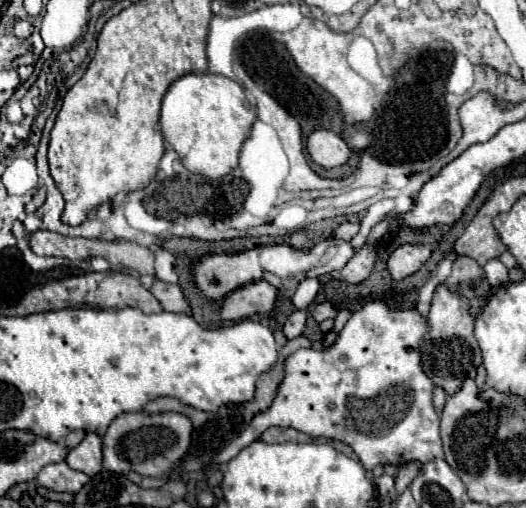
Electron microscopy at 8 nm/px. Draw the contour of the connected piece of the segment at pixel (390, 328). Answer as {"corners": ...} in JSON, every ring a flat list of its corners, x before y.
{"corners":[[371,301,363,305,361,311,353,313,353,317,343,327,335,345,327,351,315,349,299,349,285,361,285,379,279,385,275,401,263,413,259,413,251,425,231,441,209,465,227,463,233,459,243,447,261,437,273,425,293,427,311,437,337,439,347,445,359,441,359,461,365,469,373,469,375,465,403,465,409,461,429,463,431,459,444,459,442,441,439,433,439,415,433,409,433,381,425,375,421,367,419,341,427,333,427,319,417,311,393,311,383,301]]}

